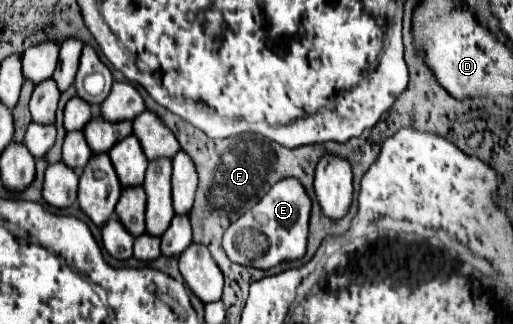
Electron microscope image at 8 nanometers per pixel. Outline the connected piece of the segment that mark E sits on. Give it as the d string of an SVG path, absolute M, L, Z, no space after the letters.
M299 180L277 182L249 212L239 216L223 236L223 250L231 262L269 270L281 262L293 262L305 256L311 200Z

